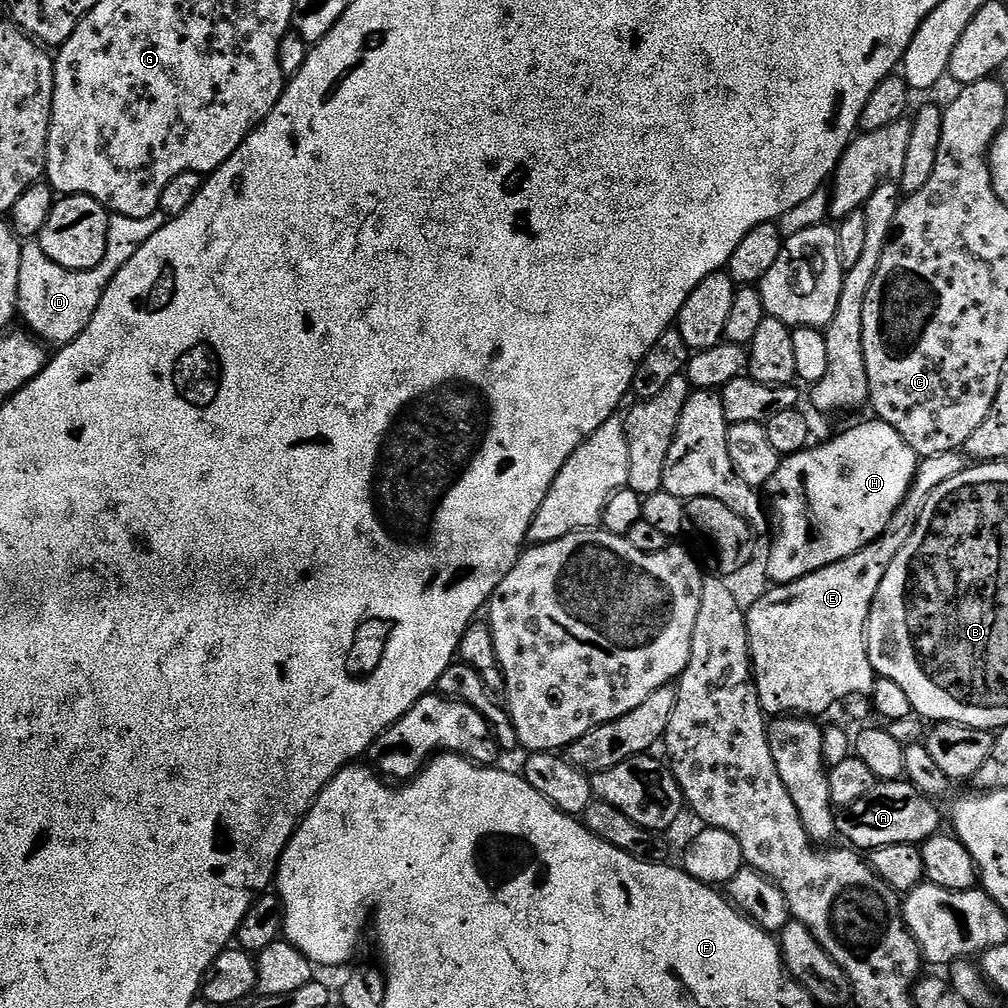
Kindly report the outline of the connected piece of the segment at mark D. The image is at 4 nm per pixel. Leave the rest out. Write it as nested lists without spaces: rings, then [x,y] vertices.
[[[163,212],[150,214],[150,218],[126,218],[125,216],[109,215],[108,241],[106,242],[106,254],[98,266],[94,266],[85,272],[75,272],[69,268],[58,266],[44,253],[38,242],[24,244],[22,250],[22,274],[18,274],[18,309],[19,319],[24,319],[23,327],[39,338],[45,345],[63,346],[69,344],[94,318],[94,310],[98,310],[98,302],[102,302],[102,294],[106,286],[138,254],[138,250],[166,222]]]

